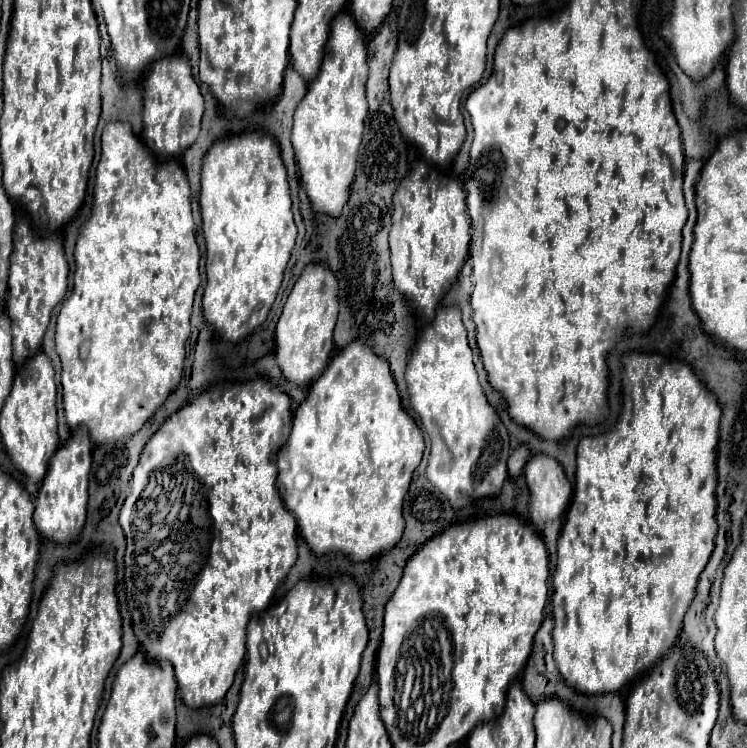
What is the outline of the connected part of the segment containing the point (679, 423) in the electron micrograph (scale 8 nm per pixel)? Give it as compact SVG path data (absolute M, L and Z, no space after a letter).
M630 352L624 354L622 360L622 410L616 420L616 426L599 434L598 436L586 436L578 442L576 450L576 486L574 496L570 502L570 508L564 518L564 526L558 538L558 564L552 578L552 614L554 614L554 660L556 666L566 680L568 686L578 688L584 694L604 694L604 692L616 692L630 684L636 676L650 670L660 656L666 654L666 650L678 640L682 630L682 618L694 598L694 590L698 584L698 576L704 570L712 550L714 550L714 538L716 538L716 488L706 488L710 478L716 476L716 446L718 446L718 426L720 426L720 408L714 400L714 394L698 380L698 374L690 366L672 364L668 358L660 354L642 354L642 352Z

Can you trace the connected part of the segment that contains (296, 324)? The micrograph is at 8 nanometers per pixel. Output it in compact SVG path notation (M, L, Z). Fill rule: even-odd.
M308 264L296 280L276 324L276 360L286 380L298 386L306 386L314 382L328 366L334 350L332 330L338 318L338 308L338 288L334 272L324 264Z

